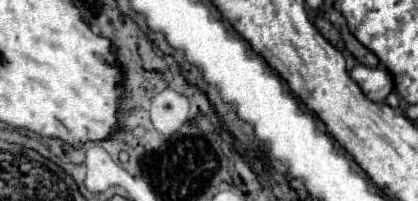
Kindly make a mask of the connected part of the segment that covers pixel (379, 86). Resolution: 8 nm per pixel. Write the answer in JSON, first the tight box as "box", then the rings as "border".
{"box":[351,64,393,102],"border":[[[357,64],[351,70],[351,78],[359,84],[363,94],[373,102],[383,102],[385,96],[393,90],[393,78],[383,68],[369,68],[369,66]]]}

